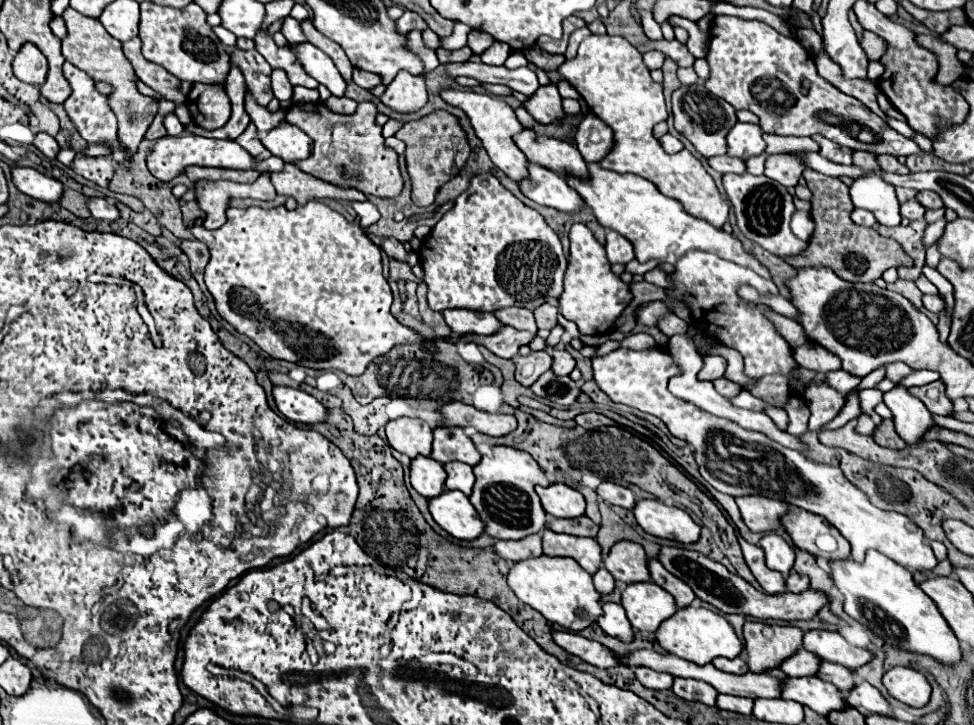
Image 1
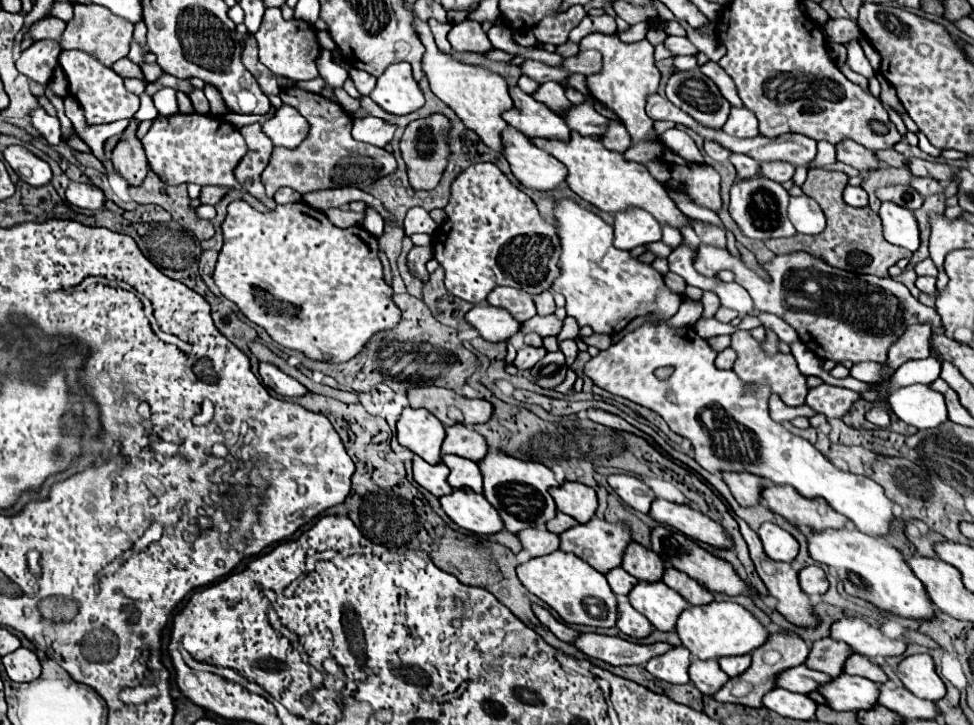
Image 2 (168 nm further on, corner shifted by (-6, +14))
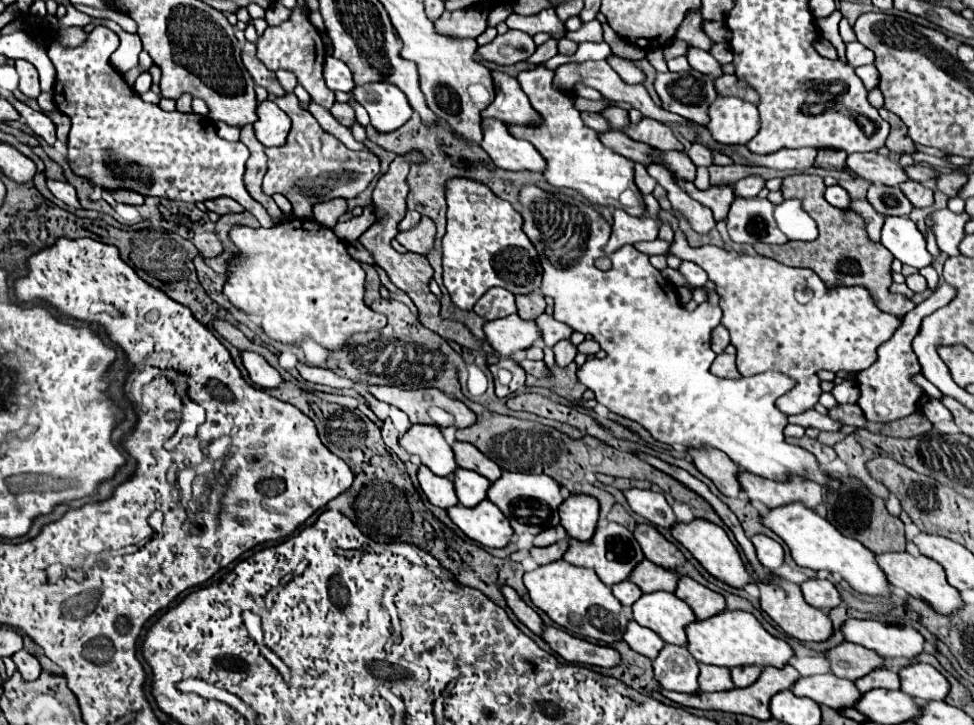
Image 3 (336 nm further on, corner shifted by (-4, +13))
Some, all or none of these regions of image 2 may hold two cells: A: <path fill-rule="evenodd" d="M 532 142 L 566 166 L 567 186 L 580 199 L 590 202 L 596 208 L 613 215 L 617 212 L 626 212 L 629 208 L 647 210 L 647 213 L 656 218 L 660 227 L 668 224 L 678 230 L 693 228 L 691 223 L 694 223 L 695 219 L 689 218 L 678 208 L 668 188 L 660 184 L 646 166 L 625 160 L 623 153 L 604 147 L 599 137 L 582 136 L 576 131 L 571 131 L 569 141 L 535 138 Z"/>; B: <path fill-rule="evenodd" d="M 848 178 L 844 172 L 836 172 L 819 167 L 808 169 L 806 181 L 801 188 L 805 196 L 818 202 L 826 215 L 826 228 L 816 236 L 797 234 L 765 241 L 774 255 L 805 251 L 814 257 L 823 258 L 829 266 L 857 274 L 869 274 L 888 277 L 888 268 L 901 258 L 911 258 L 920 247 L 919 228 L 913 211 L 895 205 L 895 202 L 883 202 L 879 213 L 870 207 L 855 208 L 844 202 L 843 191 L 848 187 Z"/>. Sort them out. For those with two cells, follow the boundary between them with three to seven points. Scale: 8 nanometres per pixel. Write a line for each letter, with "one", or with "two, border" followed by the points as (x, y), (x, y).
A: one
B: two, border (879, 213), (883, 236), (891, 243), (906, 248), (912, 253)

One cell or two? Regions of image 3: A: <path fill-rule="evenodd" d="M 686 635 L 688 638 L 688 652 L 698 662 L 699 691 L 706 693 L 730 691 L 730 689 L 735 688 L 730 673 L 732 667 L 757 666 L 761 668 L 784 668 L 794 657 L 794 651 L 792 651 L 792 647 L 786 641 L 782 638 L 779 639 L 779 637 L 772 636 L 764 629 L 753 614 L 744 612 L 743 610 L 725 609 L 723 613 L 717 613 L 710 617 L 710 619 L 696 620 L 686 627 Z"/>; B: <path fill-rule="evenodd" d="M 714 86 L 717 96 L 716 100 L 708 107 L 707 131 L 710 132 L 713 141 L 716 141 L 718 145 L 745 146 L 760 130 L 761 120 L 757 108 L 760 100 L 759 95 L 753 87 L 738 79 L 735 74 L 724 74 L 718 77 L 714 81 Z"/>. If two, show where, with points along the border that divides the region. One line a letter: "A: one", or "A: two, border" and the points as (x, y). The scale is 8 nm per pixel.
A: two, border (698, 662), (725, 666), (729, 670)
B: two, border (717, 94), (724, 93), (739, 96), (756, 105)

